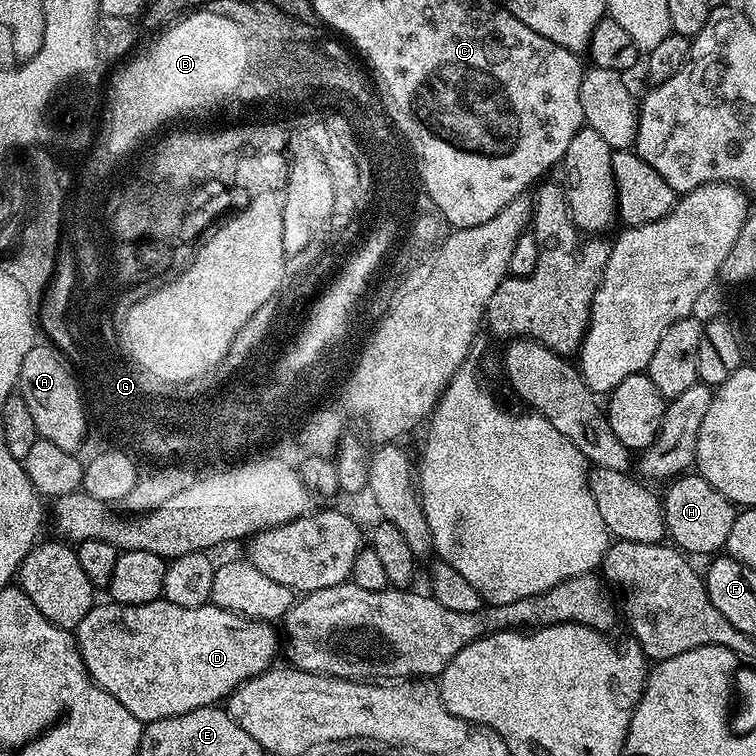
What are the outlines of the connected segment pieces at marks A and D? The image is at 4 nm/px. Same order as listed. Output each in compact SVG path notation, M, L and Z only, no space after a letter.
M37 342L26 353L26 358L22 358L18 385L18 394L26 398L26 406L30 406L37 437L54 442L54 446L62 446L62 450L67 452L79 449L90 425L90 419L80 413L82 389L77 377L72 377L72 374L73 369L65 363L61 353L51 343Z
M163 598L154 602L146 602L142 606L130 606L129 604L113 604L105 602L105 604L97 603L86 614L86 618L82 618L82 622L74 630L76 645L80 648L80 657L86 666L86 670L92 675L92 680L103 692L108 692L114 698L118 698L118 702L122 702L122 706L126 706L126 710L130 710L130 714L134 714L134 718L138 718L142 722L149 720L161 720L162 718L170 718L178 714L186 714L190 710L198 710L199 708L211 708L217 702L223 701L232 695L232 691L242 682L246 682L250 678L254 678L258 674L268 671L273 667L276 656L276 648L278 652L278 632L276 632L271 623L266 620L252 620L248 616L238 614L234 610L226 610L220 608L214 603L203 604L202 606L190 606L183 608L174 602Z

